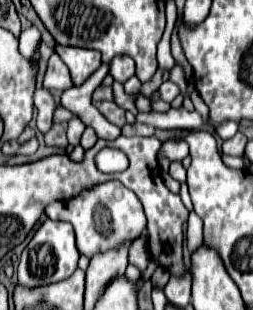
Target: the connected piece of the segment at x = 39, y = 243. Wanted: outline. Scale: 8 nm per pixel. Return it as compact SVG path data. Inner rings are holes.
M45 219L37 229L37 233L33 235L33 239L29 241L29 245L25 247L25 251L21 253L19 267L17 267L19 285L41 287L41 285L63 281L73 275L73 271L77 269L77 261L79 261L79 251L75 247L73 227L69 223L57 223L57 221Z

